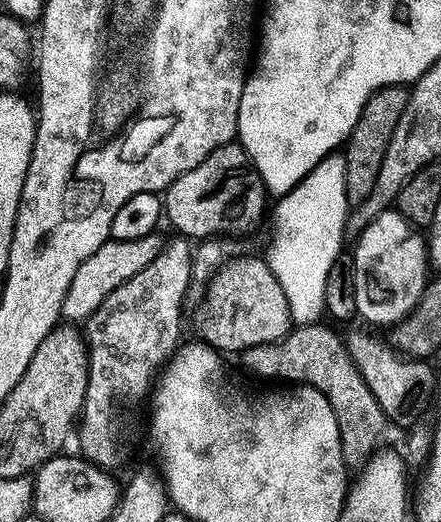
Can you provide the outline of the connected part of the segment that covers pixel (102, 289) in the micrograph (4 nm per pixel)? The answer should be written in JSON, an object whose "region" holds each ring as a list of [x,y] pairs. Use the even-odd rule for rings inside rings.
{"region":[[[154,234],[134,240],[112,238],[105,240],[103,246],[99,246],[99,250],[95,250],[95,254],[91,254],[91,258],[87,258],[87,262],[83,262],[83,266],[79,266],[79,270],[63,298],[62,317],[69,322],[88,321],[89,316],[95,314],[95,310],[99,310],[99,306],[103,306],[103,298],[107,298],[107,294],[111,294],[111,290],[121,288],[123,282],[127,282],[127,278],[135,278],[135,274],[139,274],[139,270],[143,270],[161,253],[163,240],[162,237],[159,237],[160,235]]]}

